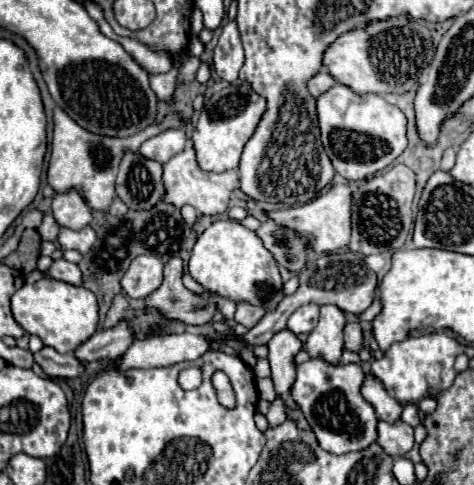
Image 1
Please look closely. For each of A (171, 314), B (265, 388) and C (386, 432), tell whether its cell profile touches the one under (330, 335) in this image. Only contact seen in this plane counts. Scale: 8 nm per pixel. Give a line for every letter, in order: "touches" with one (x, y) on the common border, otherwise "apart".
A: apart
B: apart
C: apart

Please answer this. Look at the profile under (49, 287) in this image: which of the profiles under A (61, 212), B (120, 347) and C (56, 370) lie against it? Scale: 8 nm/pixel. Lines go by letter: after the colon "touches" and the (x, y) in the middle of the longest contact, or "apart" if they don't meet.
A: apart
B: touches (85, 340)
C: touches (57, 350)

